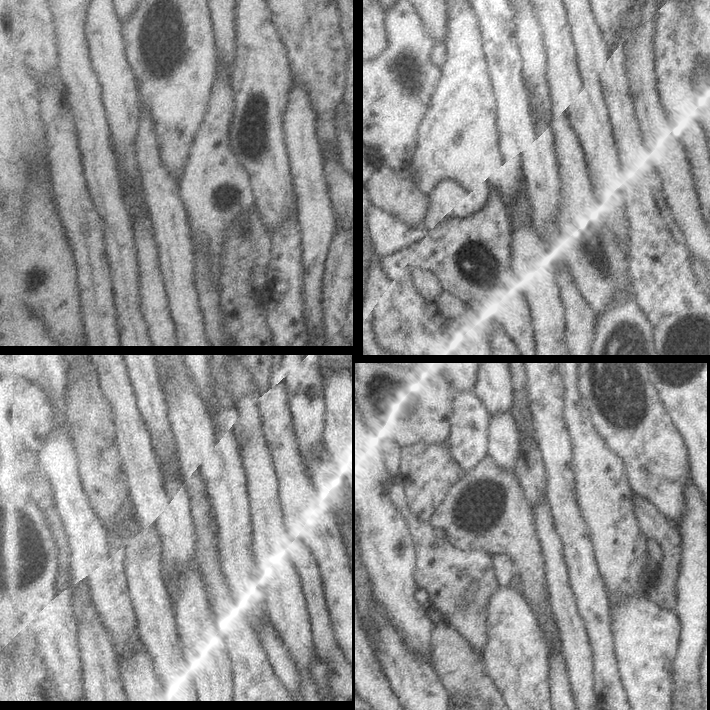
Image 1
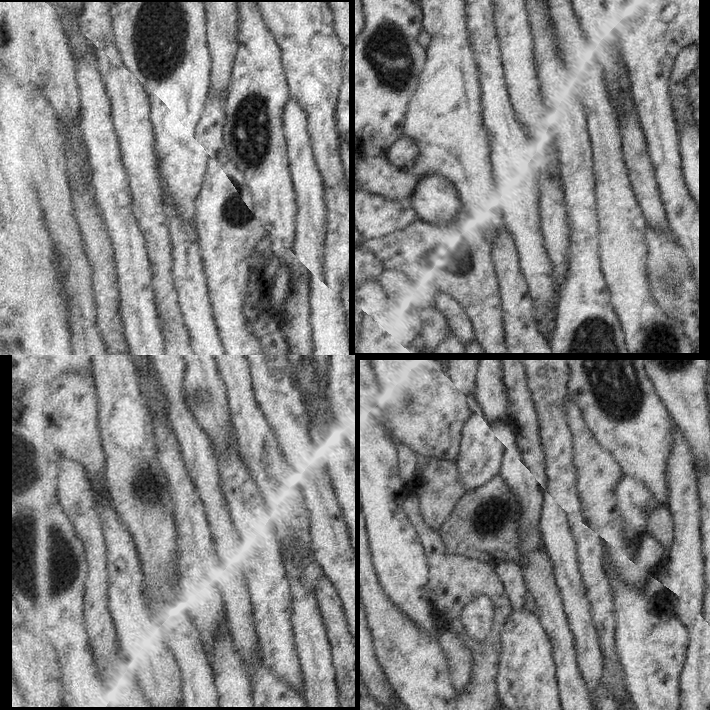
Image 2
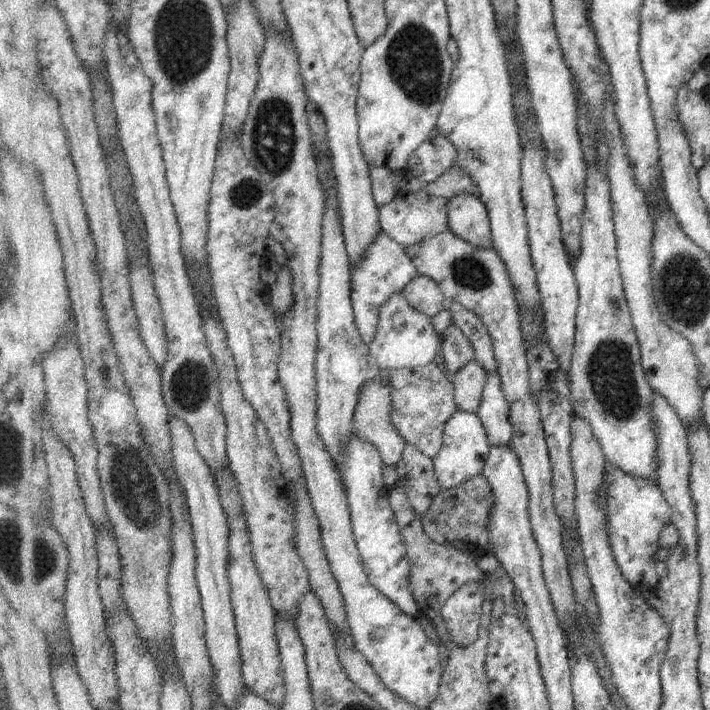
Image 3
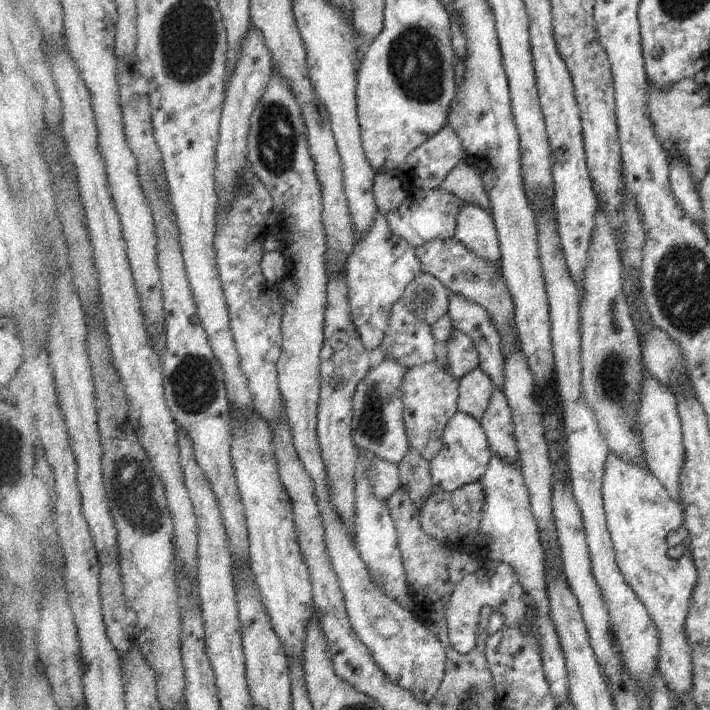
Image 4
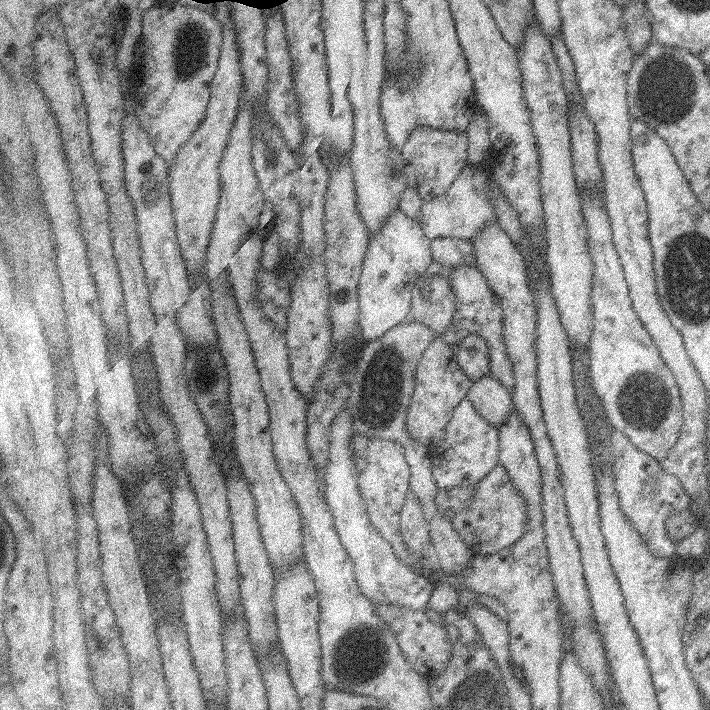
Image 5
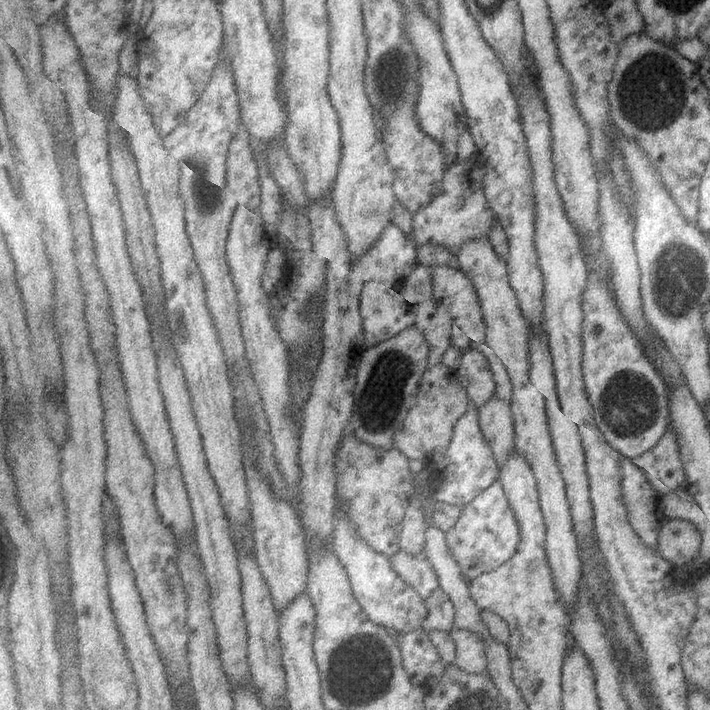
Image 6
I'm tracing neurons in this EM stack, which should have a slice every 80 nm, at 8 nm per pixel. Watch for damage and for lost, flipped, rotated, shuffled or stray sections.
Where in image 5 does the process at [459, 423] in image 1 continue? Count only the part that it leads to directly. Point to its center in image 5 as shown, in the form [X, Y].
[472, 448]

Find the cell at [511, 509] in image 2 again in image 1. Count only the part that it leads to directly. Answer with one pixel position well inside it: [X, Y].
[488, 511]

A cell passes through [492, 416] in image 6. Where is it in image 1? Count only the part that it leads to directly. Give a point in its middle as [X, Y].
[474, 348]

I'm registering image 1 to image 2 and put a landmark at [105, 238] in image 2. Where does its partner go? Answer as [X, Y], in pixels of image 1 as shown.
[94, 224]

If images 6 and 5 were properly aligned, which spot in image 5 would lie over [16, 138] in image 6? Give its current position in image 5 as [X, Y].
[0, 142]

